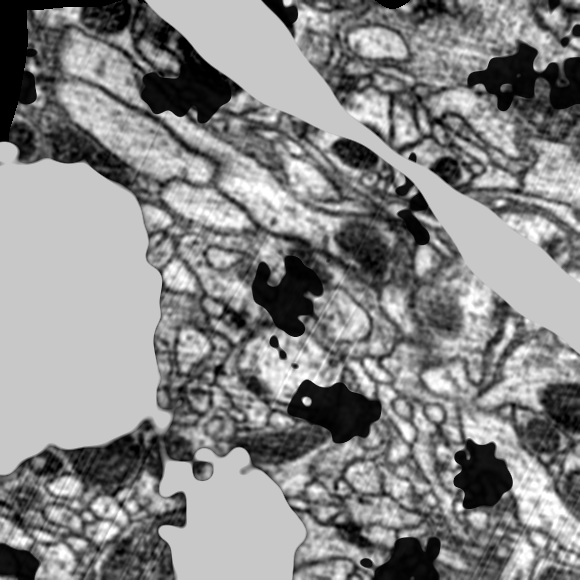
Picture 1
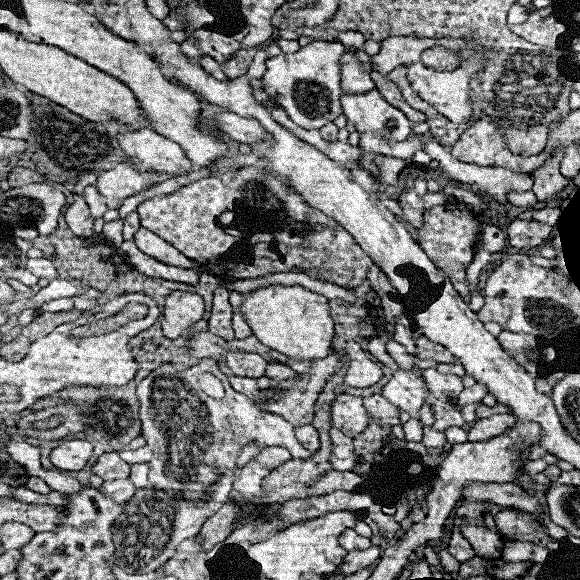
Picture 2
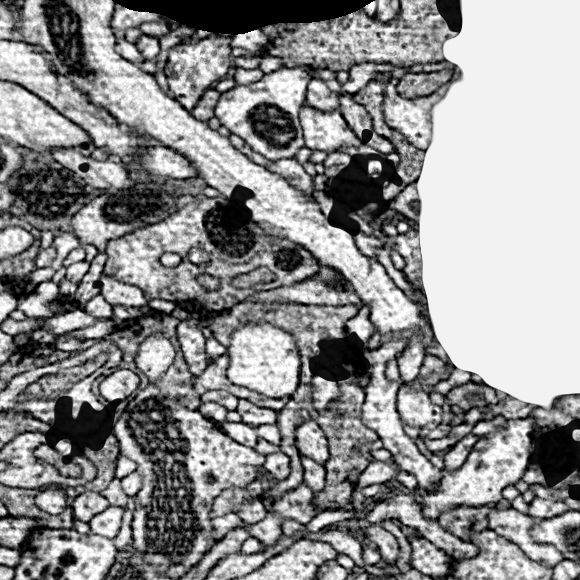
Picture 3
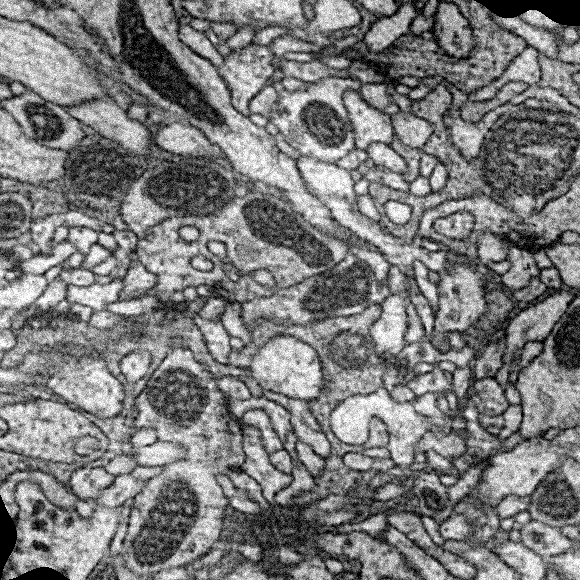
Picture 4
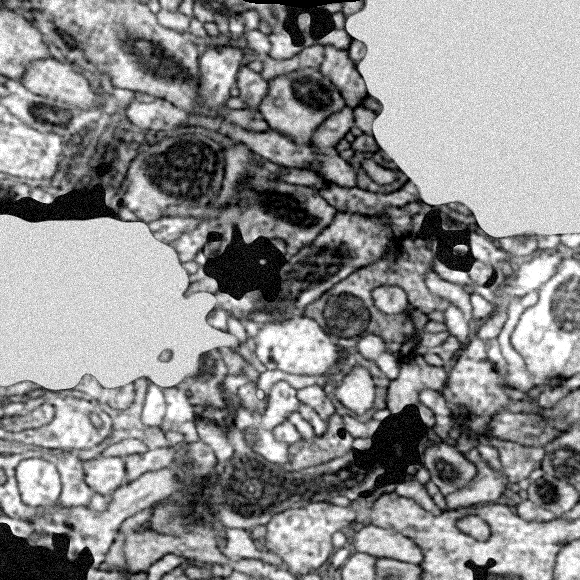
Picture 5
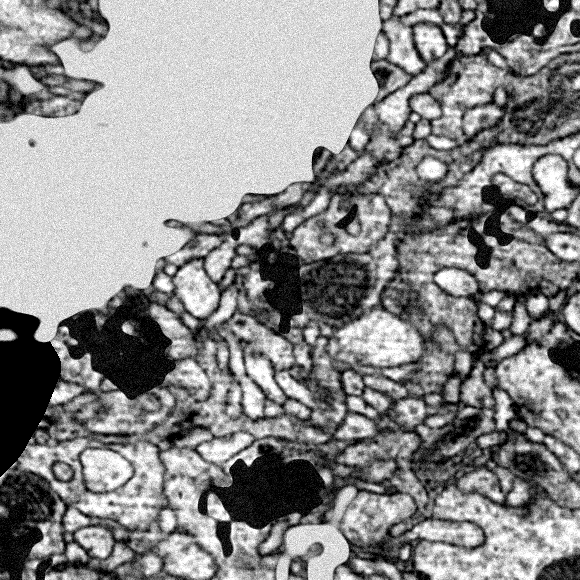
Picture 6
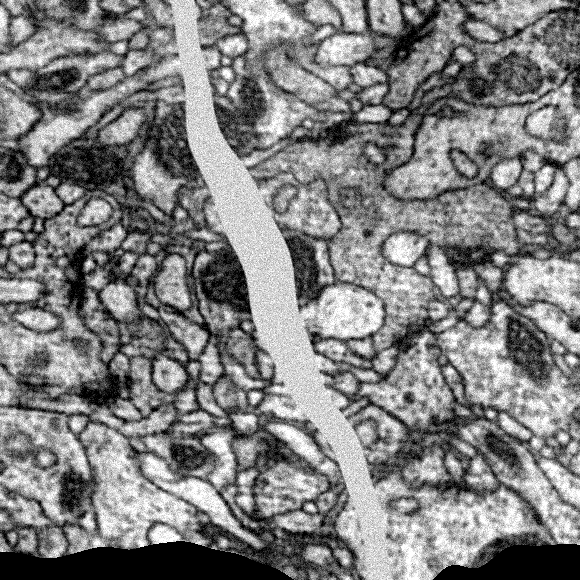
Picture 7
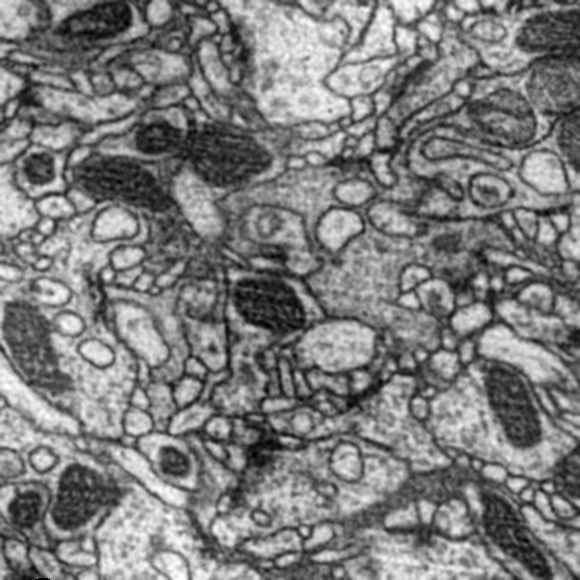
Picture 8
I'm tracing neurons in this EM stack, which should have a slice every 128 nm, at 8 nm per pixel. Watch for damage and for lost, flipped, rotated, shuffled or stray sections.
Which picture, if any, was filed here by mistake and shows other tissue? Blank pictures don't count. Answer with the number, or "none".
none

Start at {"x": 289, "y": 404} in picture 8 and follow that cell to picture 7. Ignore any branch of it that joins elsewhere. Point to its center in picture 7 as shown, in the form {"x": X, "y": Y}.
{"x": 363, "y": 376}

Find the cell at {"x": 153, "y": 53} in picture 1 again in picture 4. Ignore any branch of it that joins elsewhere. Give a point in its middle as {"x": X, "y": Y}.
{"x": 196, "y": 40}

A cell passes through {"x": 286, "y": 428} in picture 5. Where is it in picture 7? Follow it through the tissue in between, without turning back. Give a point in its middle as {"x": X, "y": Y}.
{"x": 274, "y": 406}

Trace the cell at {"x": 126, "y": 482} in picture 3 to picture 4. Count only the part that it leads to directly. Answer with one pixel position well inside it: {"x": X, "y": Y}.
{"x": 159, "y": 453}

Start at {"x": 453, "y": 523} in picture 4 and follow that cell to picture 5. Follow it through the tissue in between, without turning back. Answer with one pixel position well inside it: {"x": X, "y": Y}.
{"x": 488, "y": 486}

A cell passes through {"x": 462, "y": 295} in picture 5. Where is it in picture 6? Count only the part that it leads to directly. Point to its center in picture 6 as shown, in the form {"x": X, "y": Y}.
{"x": 536, "y": 305}

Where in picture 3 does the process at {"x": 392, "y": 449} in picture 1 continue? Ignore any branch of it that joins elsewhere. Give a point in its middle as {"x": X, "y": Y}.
{"x": 379, "y": 413}

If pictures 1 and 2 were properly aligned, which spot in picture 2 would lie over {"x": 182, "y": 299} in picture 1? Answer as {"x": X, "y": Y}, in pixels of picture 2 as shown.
{"x": 158, "y": 257}

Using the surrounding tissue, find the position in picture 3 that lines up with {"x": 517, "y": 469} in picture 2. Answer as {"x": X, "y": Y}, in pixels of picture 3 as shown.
{"x": 491, "y": 493}

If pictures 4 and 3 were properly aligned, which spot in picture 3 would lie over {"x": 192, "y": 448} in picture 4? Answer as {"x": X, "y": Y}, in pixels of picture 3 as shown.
{"x": 189, "y": 463}

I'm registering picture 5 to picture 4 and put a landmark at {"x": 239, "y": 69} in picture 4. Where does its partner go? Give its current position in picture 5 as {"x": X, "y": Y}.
{"x": 218, "y": 43}

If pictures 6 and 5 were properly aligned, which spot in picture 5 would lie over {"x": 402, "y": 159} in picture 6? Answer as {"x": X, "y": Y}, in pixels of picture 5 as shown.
{"x": 341, "y": 173}

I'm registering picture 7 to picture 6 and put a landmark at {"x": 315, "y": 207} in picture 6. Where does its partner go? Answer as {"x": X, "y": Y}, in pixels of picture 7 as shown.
{"x": 265, "y": 174}

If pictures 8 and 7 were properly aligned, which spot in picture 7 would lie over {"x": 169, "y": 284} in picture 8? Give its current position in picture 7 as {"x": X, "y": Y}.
{"x": 148, "y": 278}

